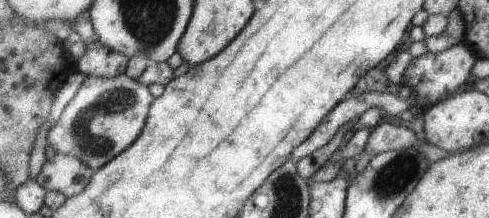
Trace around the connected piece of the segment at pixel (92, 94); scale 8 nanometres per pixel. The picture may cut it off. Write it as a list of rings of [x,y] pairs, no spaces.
[[[126,73],[116,77],[88,76],[81,84],[71,101],[64,107],[58,121],[50,128],[47,134],[47,146],[55,153],[76,157],[84,162],[94,172],[101,170],[108,162],[129,149],[138,141],[145,130],[150,108],[155,102],[148,85],[139,82],[138,79],[129,78]]]

